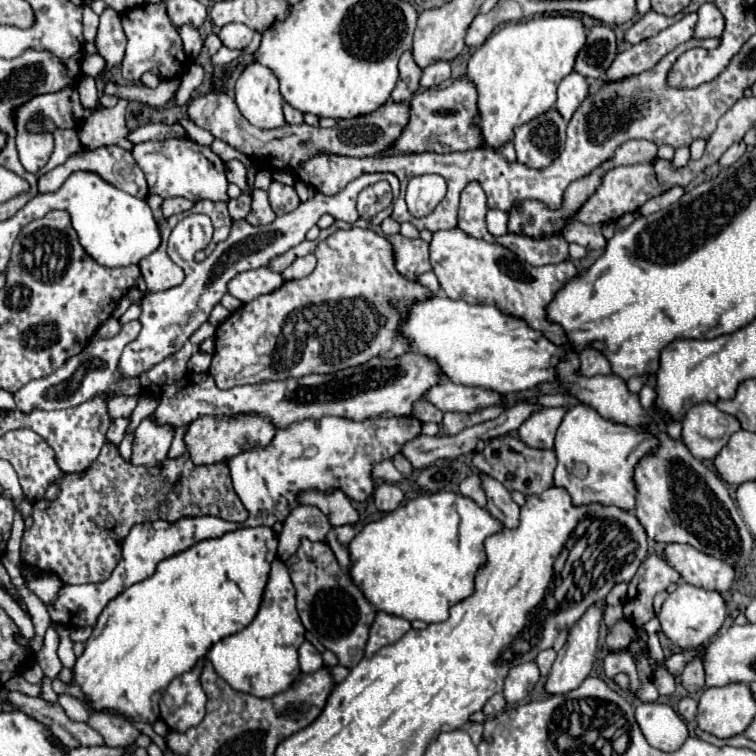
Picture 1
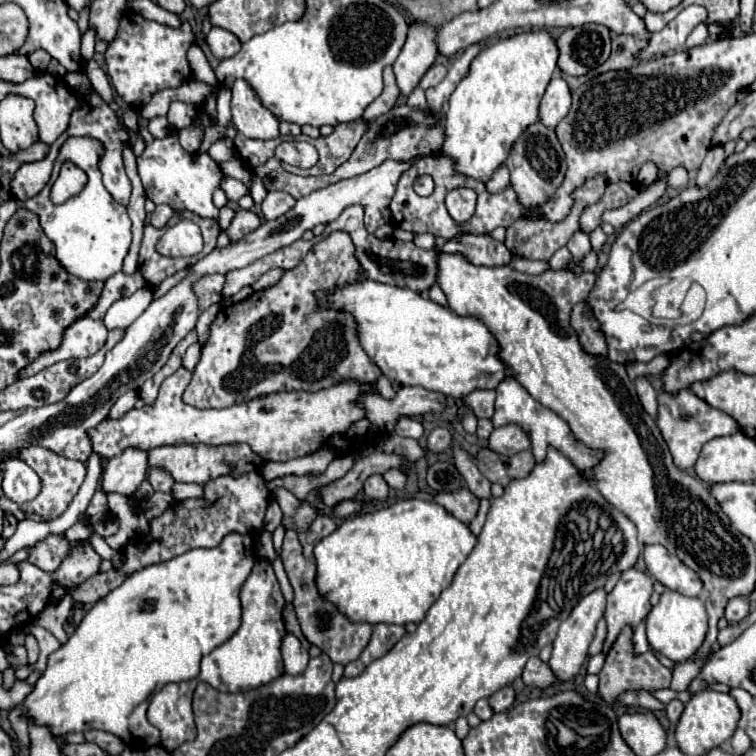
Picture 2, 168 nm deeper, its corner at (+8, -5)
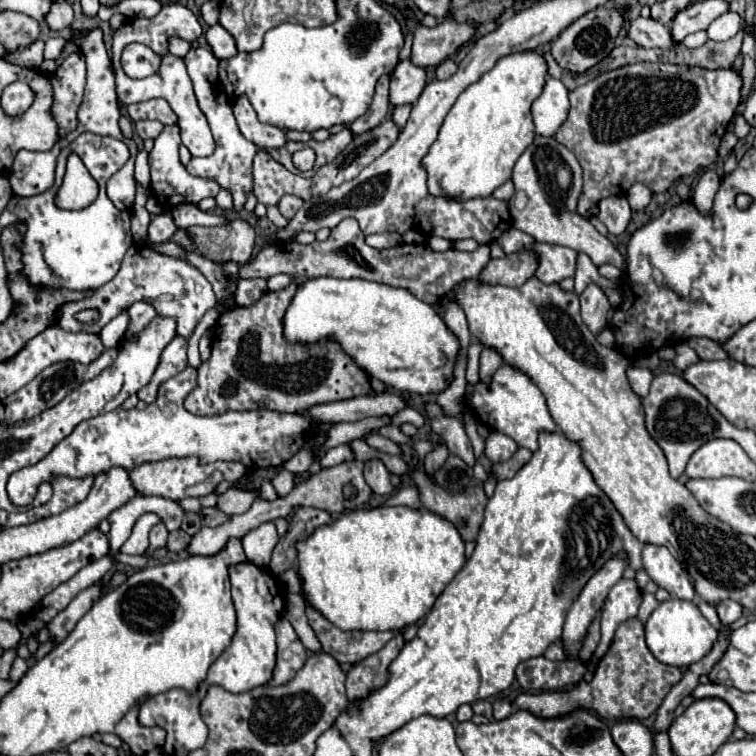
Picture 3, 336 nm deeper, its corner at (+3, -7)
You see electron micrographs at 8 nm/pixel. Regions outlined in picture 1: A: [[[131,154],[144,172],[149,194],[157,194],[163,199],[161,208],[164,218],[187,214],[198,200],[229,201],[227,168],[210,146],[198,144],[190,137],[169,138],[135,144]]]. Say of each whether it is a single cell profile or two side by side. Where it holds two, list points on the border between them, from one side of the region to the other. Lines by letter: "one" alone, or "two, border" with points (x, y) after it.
A: two, border (163, 199), (181, 196), (190, 199), (194, 203)

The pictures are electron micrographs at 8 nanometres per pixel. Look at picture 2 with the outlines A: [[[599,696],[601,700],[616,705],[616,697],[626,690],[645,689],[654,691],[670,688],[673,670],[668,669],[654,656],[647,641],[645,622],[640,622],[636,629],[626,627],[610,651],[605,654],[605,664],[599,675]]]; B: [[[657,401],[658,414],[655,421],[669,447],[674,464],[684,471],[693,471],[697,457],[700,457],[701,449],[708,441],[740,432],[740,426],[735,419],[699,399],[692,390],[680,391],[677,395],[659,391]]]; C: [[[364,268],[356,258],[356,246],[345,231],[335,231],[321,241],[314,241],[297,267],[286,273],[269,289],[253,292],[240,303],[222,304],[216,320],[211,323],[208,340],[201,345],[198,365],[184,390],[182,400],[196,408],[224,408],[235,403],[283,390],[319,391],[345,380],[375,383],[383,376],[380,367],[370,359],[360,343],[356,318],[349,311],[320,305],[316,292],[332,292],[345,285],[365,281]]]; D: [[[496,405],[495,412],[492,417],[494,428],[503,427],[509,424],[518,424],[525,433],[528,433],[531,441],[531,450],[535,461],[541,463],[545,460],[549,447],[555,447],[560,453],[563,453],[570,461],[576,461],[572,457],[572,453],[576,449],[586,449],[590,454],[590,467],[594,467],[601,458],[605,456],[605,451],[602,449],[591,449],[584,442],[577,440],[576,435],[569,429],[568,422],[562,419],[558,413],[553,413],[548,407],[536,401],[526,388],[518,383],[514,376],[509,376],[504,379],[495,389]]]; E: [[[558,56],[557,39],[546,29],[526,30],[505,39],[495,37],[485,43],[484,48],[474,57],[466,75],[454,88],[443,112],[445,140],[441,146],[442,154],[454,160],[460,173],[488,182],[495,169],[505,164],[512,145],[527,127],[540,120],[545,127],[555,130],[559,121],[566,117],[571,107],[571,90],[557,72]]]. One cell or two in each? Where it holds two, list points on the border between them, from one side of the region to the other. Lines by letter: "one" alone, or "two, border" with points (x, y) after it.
A: two, border (633, 630), (631, 634), (632, 651), (636, 654), (641, 654), (648, 649), (650, 650)
B: one
C: one
D: one
E: two, border (556, 71), (549, 80), (539, 102), (539, 119)

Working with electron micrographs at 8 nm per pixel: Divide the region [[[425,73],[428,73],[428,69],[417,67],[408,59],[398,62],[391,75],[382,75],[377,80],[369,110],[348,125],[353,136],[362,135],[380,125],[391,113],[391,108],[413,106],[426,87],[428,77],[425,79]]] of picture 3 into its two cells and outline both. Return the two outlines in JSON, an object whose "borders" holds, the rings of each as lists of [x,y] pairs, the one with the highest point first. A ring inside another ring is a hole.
{"borders":[[[[411,60],[398,62],[392,71],[389,89],[389,104],[391,108],[401,105],[411,105],[417,102],[428,77],[425,79],[428,69],[417,67]]],[[[385,74],[377,80],[374,97],[371,104],[369,104],[369,110],[361,117],[357,117],[351,125],[348,125],[353,136],[362,135],[366,131],[374,129],[391,113],[389,104],[390,78],[391,75]]]]}

